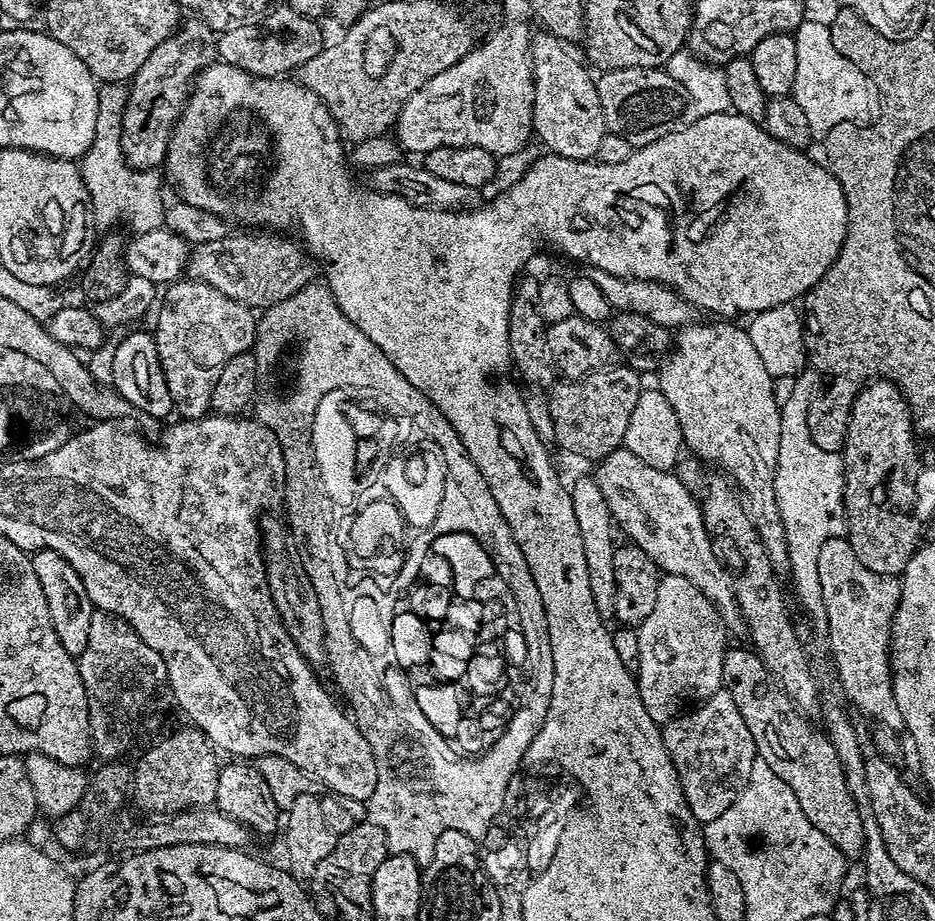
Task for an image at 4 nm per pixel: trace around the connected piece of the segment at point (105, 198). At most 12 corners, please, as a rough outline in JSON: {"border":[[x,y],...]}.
{"border":[[100,88],[94,140],[78,167],[93,223],[163,225],[149,169],[121,153],[127,89]]}

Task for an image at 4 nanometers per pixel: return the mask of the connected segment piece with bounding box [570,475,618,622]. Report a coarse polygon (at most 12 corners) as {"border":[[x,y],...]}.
{"border":[[591,475],[570,484],[590,594],[614,618],[610,506]]}

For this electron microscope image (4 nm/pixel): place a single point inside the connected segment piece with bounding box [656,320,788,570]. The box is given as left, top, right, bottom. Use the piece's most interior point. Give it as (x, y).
(722, 394)

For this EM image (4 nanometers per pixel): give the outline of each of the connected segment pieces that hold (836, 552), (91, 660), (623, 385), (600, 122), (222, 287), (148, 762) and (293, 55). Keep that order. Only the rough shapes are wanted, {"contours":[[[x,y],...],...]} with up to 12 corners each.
{"contours":[[[835,536],[820,548],[828,644],[843,695],[885,729],[901,577]],[[93,611],[78,657],[92,746],[119,761],[170,708],[166,662]],[[609,366],[552,385],[557,449],[599,462],[623,445],[642,376]],[[531,37],[535,139],[592,160],[609,132],[571,43]],[[278,234],[197,244],[187,279],[263,310],[313,283]],[[195,726],[161,735],[130,772],[138,807],[215,805],[221,761]],[[273,7],[215,37],[223,63],[295,73],[326,47],[317,21]]]}

